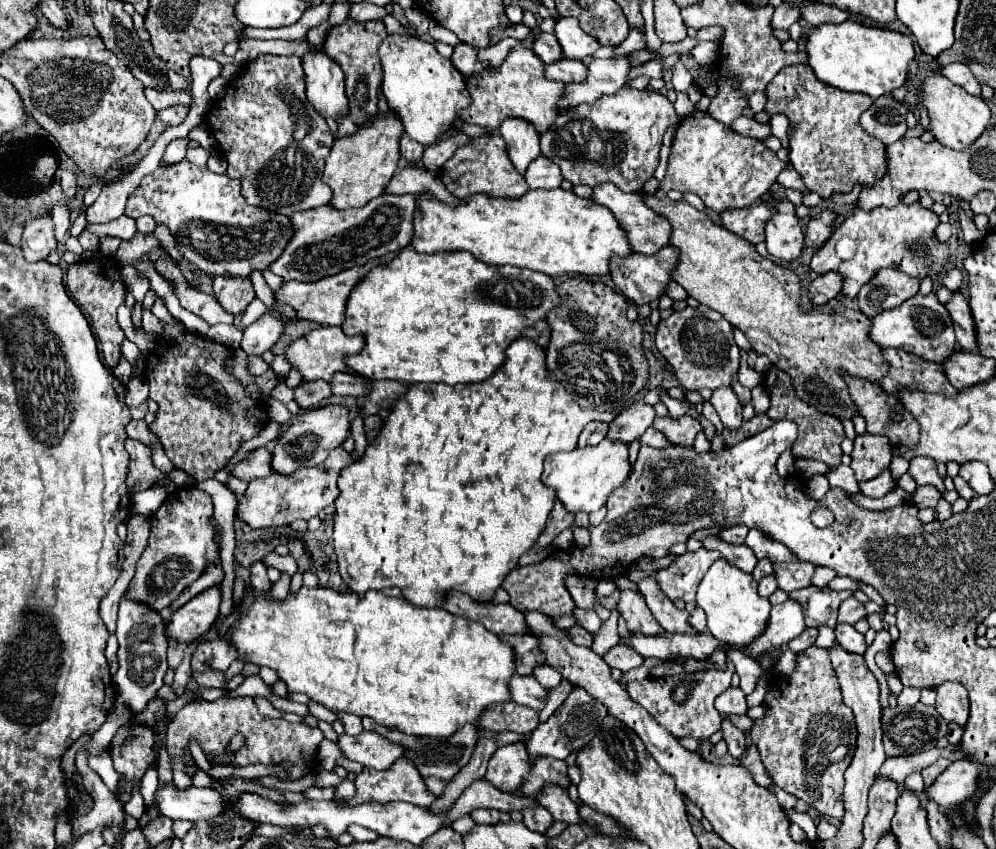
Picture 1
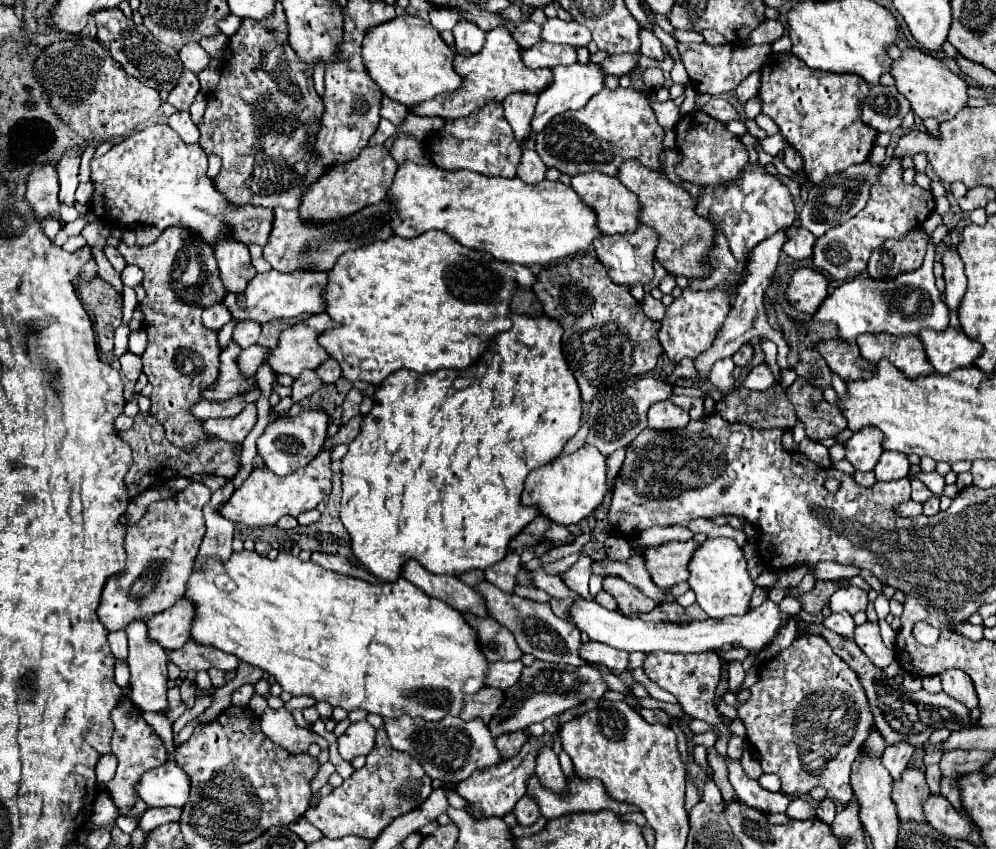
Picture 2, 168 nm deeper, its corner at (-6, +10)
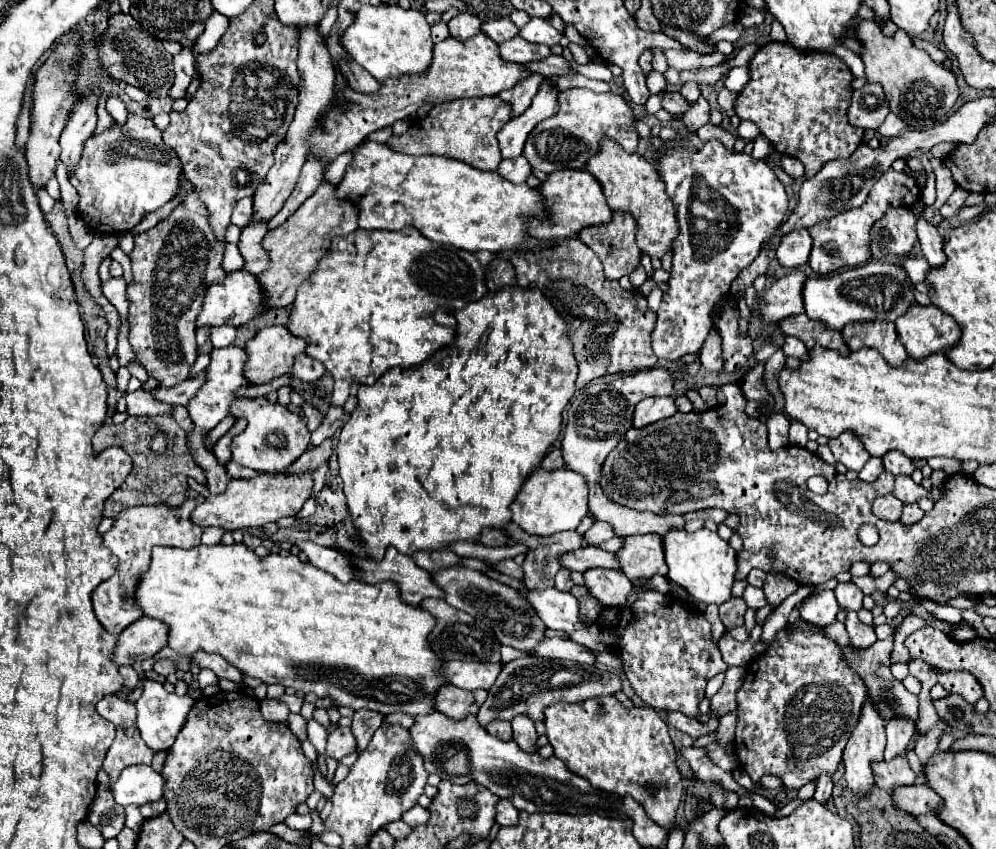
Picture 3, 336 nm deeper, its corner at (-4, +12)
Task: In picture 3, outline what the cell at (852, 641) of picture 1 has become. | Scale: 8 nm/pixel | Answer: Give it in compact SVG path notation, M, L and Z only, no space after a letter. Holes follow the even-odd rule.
M822 591L816 597L810 597L802 603L800 607L800 615L804 621L818 625L818 627L826 627L836 623L836 613L840 611L840 605L834 597L834 591Z

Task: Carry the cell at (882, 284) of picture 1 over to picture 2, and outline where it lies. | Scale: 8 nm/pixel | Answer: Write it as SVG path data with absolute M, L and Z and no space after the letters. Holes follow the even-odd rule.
M922 227L908 231L902 239L888 239L884 247L874 249L868 263L868 273L876 279L896 277L896 273L912 271L922 265L928 237Z

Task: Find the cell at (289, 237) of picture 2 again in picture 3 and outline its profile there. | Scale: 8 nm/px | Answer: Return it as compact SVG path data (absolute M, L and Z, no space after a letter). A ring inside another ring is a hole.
M258 221L258 223L242 229L238 249L246 261L244 271L260 275L262 271L266 271L266 267L270 267L270 257L266 255L264 247L262 247L262 239L264 239L266 231L268 231L266 221Z

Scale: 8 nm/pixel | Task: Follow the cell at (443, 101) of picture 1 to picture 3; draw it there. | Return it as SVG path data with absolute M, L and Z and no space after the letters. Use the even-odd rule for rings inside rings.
M380 5L380 7L362 7L356 13L354 23L346 29L340 39L342 47L350 57L362 65L376 81L386 81L388 77L398 79L408 73L426 73L432 63L432 37L426 15L418 9L402 9L400 5Z

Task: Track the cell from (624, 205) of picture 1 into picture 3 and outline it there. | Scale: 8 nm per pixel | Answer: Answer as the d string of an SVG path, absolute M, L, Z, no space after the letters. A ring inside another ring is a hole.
M564 169L554 171L546 183L540 185L542 195L548 199L548 209L552 213L550 223L530 223L530 235L546 241L574 239L578 233L592 225L602 225L612 221L612 209L604 199L602 185L584 169Z

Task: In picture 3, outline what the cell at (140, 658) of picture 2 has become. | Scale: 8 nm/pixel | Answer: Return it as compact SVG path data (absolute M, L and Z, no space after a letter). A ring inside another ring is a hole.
M142 677L142 695L136 701L136 709L138 709L138 729L140 729L140 735L142 735L144 743L154 751L170 749L178 731L186 723L186 717L188 717L192 705L194 703L188 703L188 697L170 695L162 687L162 683L158 683L154 679L148 679L148 677Z

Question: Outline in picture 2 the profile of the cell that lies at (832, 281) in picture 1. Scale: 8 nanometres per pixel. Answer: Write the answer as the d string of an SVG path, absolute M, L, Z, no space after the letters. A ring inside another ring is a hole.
M808 267L798 269L786 287L788 303L794 309L810 315L816 311L816 305L820 305L820 301L824 301L826 295L828 295L826 277Z

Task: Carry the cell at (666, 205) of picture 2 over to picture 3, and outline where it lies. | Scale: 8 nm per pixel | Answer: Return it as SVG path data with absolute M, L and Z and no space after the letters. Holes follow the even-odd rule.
M606 139L600 153L586 163L586 171L590 171L600 181L612 211L624 211L636 219L636 239L642 253L658 259L672 253L672 243L678 235L678 217L670 197L666 195L662 179L658 179L658 171L650 161L638 153L626 153L618 143Z

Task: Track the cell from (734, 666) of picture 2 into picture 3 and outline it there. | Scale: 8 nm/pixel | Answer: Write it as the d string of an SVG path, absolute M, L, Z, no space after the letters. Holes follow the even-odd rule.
M724 635L720 641L718 641L718 649L720 649L720 653L722 653L722 659L724 659L724 663L728 665L728 667L732 667L732 665L748 665L750 663L750 659L754 659L754 643L760 639L760 635L750 635L750 639L748 641L744 641L744 643L740 643L740 641L736 641L734 637L730 637L730 635Z

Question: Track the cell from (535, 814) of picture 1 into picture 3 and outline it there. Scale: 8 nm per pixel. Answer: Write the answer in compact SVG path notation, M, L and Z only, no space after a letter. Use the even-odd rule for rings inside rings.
M502 799L502 803L498 803L496 807L498 807L496 821L498 821L500 825L518 825L520 811L518 811L512 803L506 803L506 799Z

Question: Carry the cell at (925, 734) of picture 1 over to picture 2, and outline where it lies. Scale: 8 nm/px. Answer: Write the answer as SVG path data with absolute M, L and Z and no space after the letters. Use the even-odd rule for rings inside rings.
M798 623L802 627L808 627L810 633L816 633L816 635L822 635L830 647L834 649L834 653L844 661L848 663L850 669L854 669L858 673L858 679L866 691L866 697L868 697L868 703L872 705L872 713L874 713L874 725L878 727L878 733L884 737L884 741L888 745L894 745L896 741L908 741L912 743L914 747L920 747L926 743L926 739L930 737L930 733L934 729L940 729L940 727L946 727L950 731L958 731L958 729L964 729L964 727L980 727L978 721L972 721L970 719L970 709L966 705L962 705L960 701L956 701L954 697L946 695L946 693L928 693L928 691L918 691L918 693L912 693L912 691L906 691L902 683L894 683L892 679L888 679L884 675L884 671L880 667L876 667L862 651L860 647L852 641L852 639L846 639L842 635L836 635L832 633L830 629L822 629L822 625L812 625L812 623Z

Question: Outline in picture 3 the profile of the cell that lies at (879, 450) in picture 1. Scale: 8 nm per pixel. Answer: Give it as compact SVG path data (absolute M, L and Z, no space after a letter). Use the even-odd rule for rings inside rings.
M846 431L840 437L830 439L828 445L836 461L844 463L850 471L860 471L864 463L870 459L870 453L862 447L862 443L858 443L858 437L852 435L852 431Z

